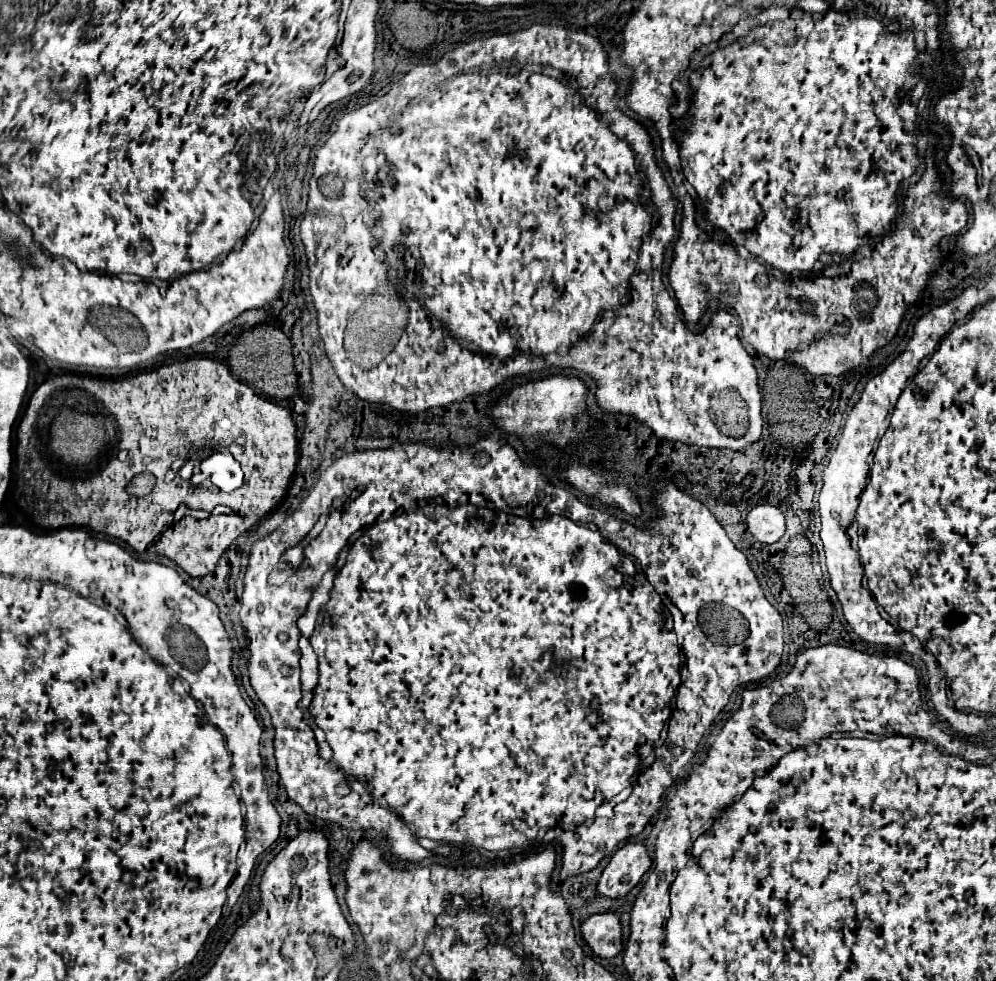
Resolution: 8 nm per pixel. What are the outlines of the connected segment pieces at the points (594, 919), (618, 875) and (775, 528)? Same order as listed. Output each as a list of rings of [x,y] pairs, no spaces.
[[[616,913],[592,915],[582,923],[580,931],[592,953],[602,959],[612,959],[622,951],[622,929]]]
[[[626,843],[612,855],[610,863],[602,871],[596,887],[598,895],[608,899],[624,897],[642,879],[650,865],[652,861],[642,843]]]
[[[770,503],[752,507],[746,521],[748,521],[748,531],[760,543],[776,543],[784,535],[784,515],[778,507]]]

